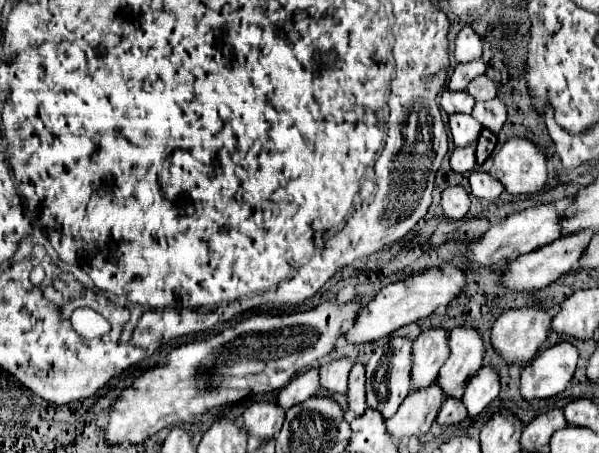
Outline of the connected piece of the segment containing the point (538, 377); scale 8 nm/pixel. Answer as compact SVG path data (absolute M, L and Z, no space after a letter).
M559 341L553 347L539 353L521 371L521 395L523 399L549 399L561 393L577 367L579 351L569 341Z

